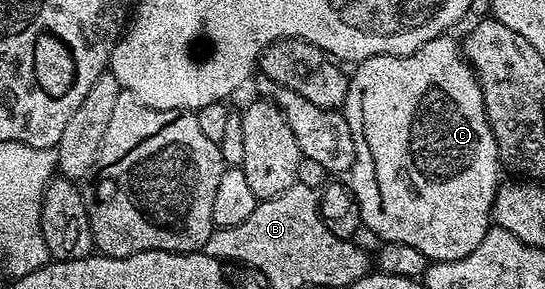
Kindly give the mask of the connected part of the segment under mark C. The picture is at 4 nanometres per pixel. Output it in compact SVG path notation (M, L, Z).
M454 34L439 35L433 41L421 45L408 55L371 55L358 64L355 72L351 71L348 81L348 93L342 105L342 113L347 118L349 133L353 133L353 149L355 160L349 172L349 186L355 194L357 205L361 209L363 227L371 230L383 243L400 243L409 245L421 253L425 253L428 261L444 263L457 261L469 257L477 245L485 237L485 233L493 226L491 210L495 204L495 195L499 192L501 182L501 160L497 141L493 137L493 129L489 129L489 121L485 113L485 101L481 93L479 80L475 78L475 70L467 62L462 50L460 40L454 39Z

